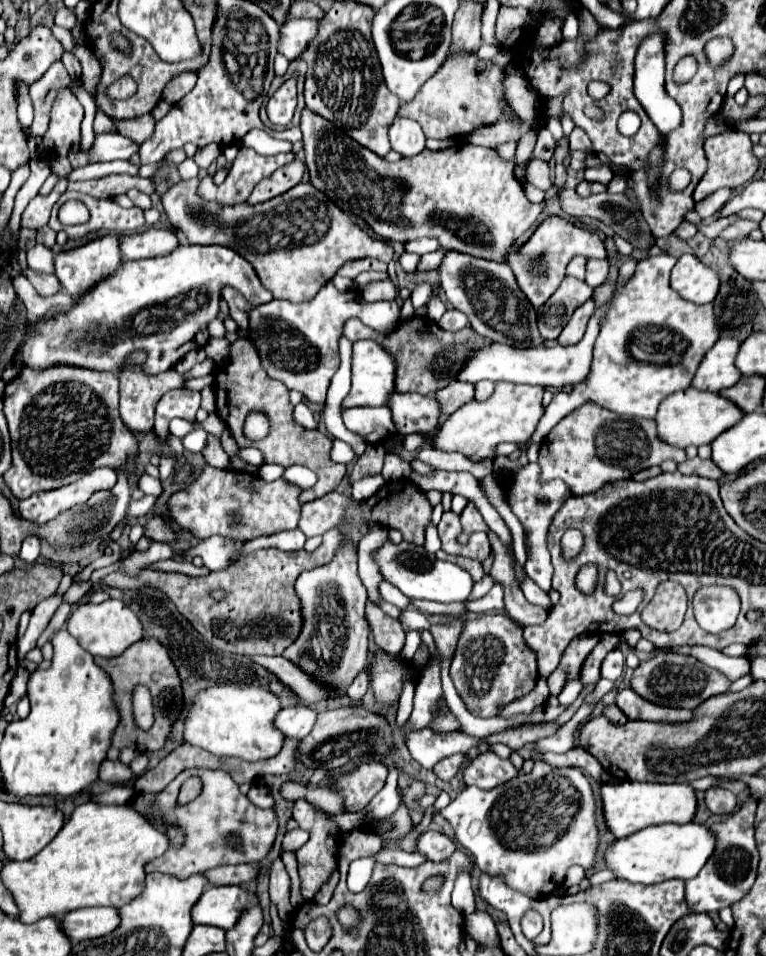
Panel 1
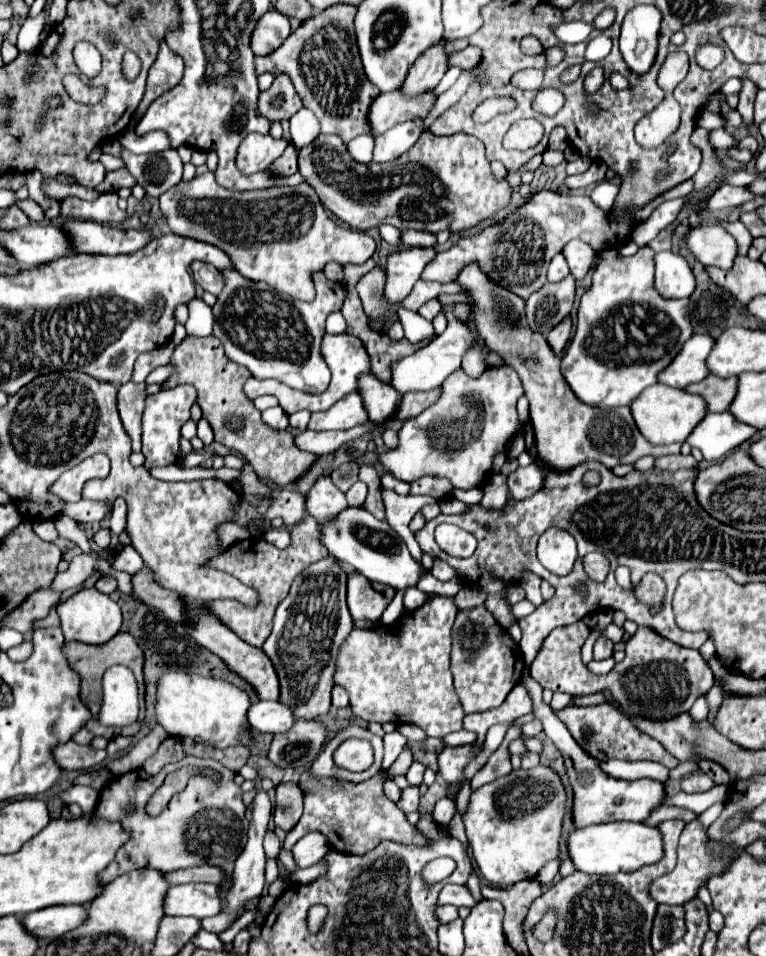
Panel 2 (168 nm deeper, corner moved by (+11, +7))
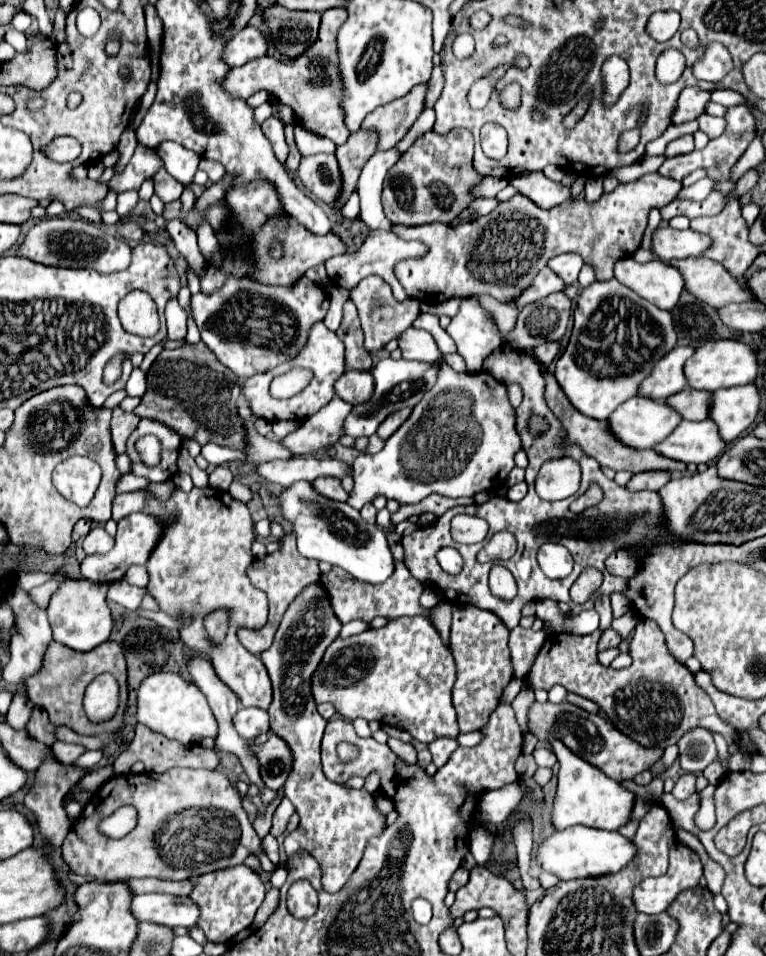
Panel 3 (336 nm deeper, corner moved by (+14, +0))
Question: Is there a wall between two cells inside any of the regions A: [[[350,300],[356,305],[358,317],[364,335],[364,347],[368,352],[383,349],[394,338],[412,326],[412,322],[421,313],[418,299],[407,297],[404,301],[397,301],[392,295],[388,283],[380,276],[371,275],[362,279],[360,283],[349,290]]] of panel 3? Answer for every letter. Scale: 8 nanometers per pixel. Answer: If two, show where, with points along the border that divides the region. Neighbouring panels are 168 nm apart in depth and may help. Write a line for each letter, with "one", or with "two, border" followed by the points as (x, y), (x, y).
A: one

